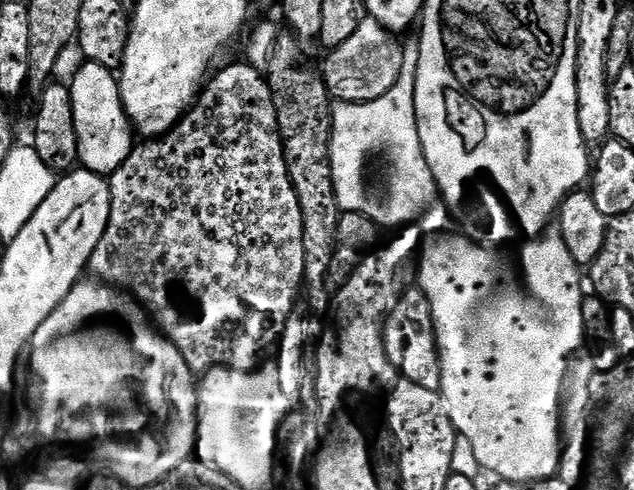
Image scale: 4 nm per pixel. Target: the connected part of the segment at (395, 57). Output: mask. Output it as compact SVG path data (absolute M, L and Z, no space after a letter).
M369 16L362 20L360 26L356 28L356 33L352 34L343 46L333 49L327 55L329 57L324 66L322 65L323 80L331 97L341 103L357 104L387 97L404 68L404 52L397 40L399 39L393 33Z

